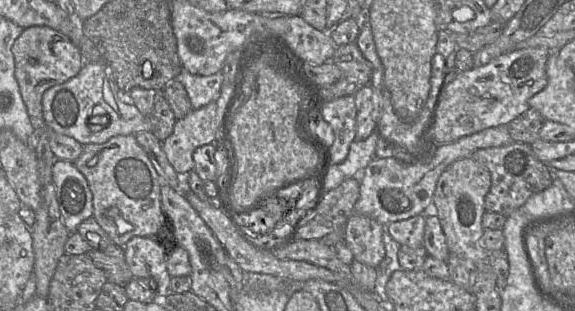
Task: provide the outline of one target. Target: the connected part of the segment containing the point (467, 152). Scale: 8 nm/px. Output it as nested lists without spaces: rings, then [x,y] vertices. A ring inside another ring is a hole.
[[[499,125],[461,137],[453,142],[436,144],[429,154],[417,157],[417,160],[411,164],[402,163],[395,158],[374,158],[364,169],[354,213],[370,217],[384,226],[420,215],[433,202],[437,181],[450,164],[470,157],[479,149],[500,147],[512,142],[515,141],[510,136],[508,126]]]

